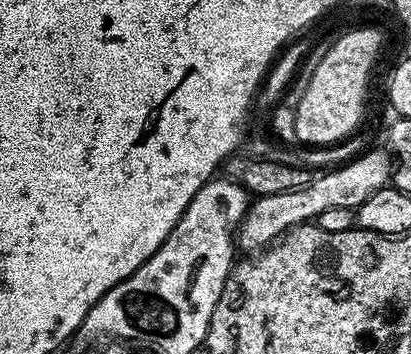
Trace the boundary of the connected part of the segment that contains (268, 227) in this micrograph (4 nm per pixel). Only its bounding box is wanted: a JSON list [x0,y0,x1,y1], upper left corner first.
[238,149,394,255]

